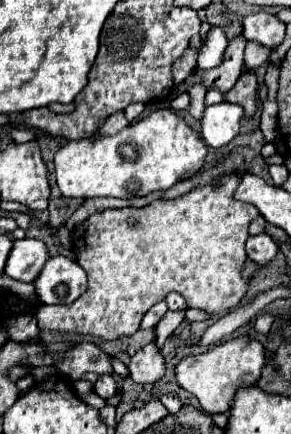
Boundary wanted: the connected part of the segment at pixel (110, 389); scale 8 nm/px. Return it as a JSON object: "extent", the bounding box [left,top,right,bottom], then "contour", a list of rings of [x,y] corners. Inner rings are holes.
{"extent":[95,376,119,398],"contour":[[[99,376],[99,380],[95,382],[95,394],[99,394],[101,398],[111,398],[117,394],[117,390],[119,386],[113,376]]]}

